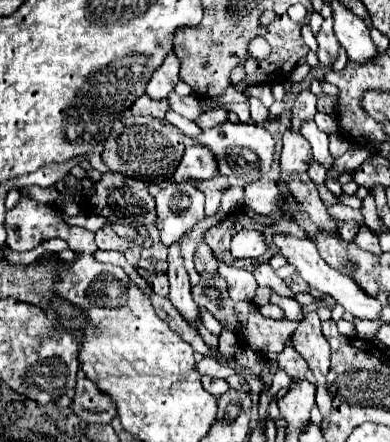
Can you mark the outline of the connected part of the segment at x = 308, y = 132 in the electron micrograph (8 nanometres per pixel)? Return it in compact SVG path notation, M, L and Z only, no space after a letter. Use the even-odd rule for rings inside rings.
M302 121L302 131L300 131L300 133L308 139L308 143L310 143L310 147L312 147L314 159L316 159L318 163L322 163L326 169L330 169L334 159L332 159L330 153L328 153L328 135L326 135L324 131L320 131L314 121Z

